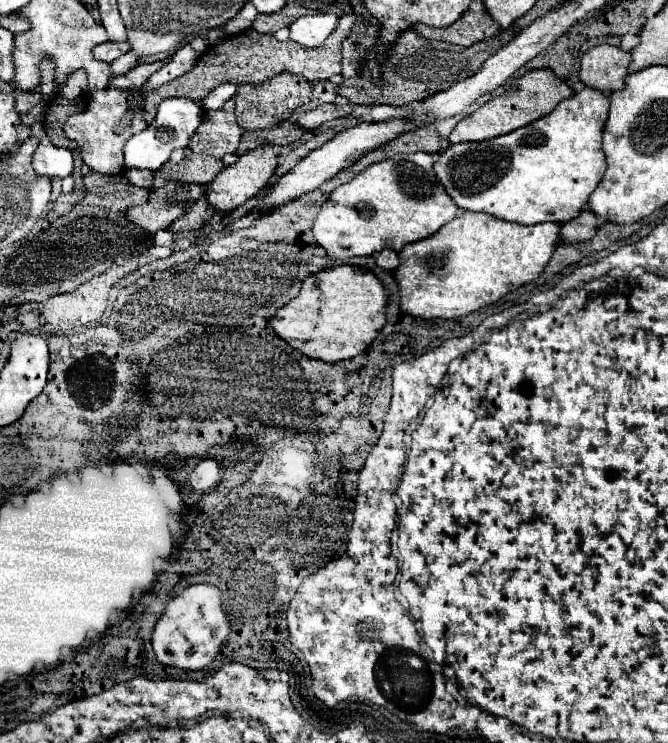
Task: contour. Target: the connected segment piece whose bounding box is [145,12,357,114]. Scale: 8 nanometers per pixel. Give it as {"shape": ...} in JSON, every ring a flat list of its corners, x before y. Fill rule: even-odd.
{"shape":[[353,12,341,16,337,22,337,28,333,30,333,34,325,40,325,44,321,48,303,48,301,44,293,44,291,40,281,42,269,34,259,34,253,28,241,32,239,36,227,36,221,44,209,46,199,56,199,60,195,62,195,66,189,72,185,72,183,76,167,82,165,86,161,86,153,92,149,92,145,96,145,110,149,114,155,114,159,102,163,98,171,98,171,96,183,96,183,98,191,98,191,100,199,102,219,84,226,82,233,84,255,82,255,84,259,84,259,82,265,82,267,78,273,78,275,74,281,74,281,72,301,74,309,82,329,80,331,76,341,72,341,44,349,36,355,20,357,20,357,16]]}

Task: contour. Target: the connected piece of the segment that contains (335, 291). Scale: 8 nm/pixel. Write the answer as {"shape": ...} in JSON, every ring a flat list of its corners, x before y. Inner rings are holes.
{"shape":[[343,264,325,268,319,274,311,274,303,282,299,294,287,306,277,310,277,314,271,318,271,326,281,340,285,340,289,346,297,348,305,356,325,362,339,362,361,354,375,340,377,332,385,324,385,304,387,304,387,292,373,272,363,272,357,266]]}

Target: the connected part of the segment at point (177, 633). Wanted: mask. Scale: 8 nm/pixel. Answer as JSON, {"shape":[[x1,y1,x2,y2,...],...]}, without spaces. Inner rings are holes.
{"shape":[[193,584,167,604,167,610,157,620,151,640,161,664,185,670,203,670,217,656,223,642,227,642,229,632,231,622,221,608,221,590,209,584]]}

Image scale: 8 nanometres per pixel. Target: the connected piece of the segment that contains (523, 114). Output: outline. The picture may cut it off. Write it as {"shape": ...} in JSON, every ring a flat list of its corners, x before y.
{"shape":[[549,68,529,70,525,76,517,78,517,86,509,88,505,94,499,94,499,96,491,98,489,102,485,102,483,106,479,106,473,112,473,116,465,116,463,120,459,120,459,124,449,134,449,142,451,144,479,142,479,140,495,138,499,134,507,134,511,130,517,130,519,126,527,126,529,122,547,116,561,100,569,98,571,94,573,94,573,90,561,78,557,78,553,74,553,70,549,70]]}

